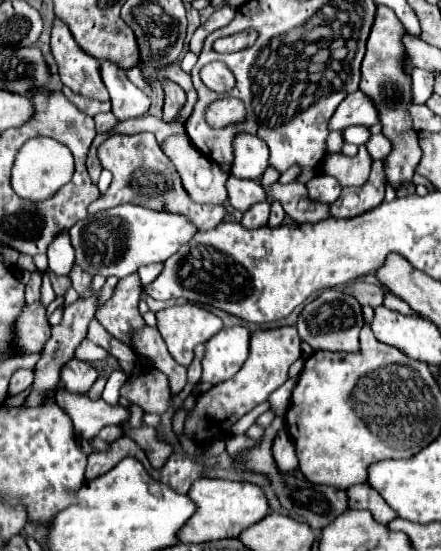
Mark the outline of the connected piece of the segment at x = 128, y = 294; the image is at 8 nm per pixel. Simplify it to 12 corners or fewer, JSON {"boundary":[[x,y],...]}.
{"boundary":[[140,277],[118,281],[96,311],[100,325],[128,343],[142,329]]}

